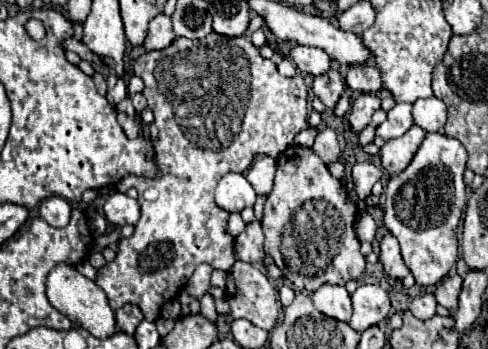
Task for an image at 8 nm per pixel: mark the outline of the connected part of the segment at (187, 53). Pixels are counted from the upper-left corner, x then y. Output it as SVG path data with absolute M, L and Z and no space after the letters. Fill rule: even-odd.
M208 33L200 41L178 37L170 47L148 51L134 63L134 75L144 79L144 97L154 113L160 131L154 141L156 177L124 177L118 187L136 187L142 217L130 239L120 239L118 257L98 269L98 287L108 295L110 307L116 311L126 303L142 309L146 321L156 321L160 307L174 299L200 263L228 271L234 261L234 237L226 231L228 211L214 203L214 189L222 175L230 171L246 171L256 155L278 157L294 141L294 135L308 127L308 91L304 79L282 77L270 59L264 59L248 37L224 37Z

